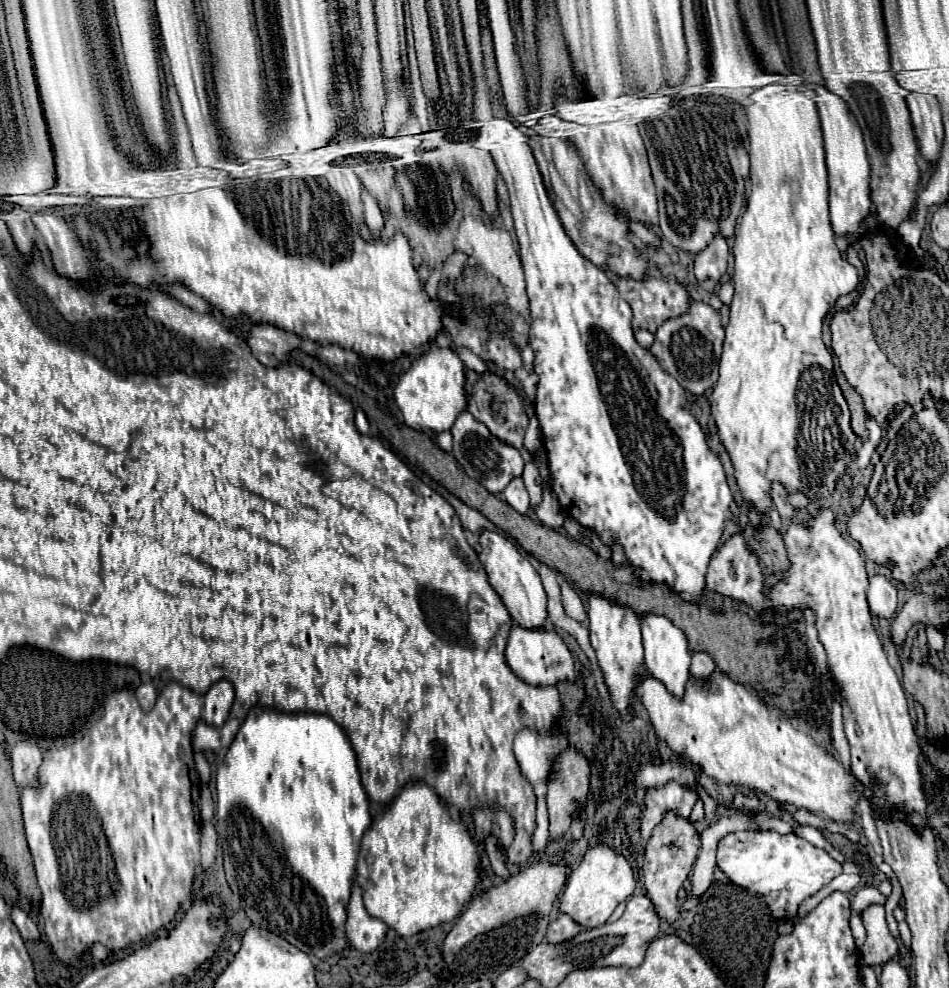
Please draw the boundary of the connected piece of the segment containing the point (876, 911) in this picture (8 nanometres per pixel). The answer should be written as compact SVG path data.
M871 905L863 911L863 923L867 929L867 941L861 947L861 957L865 965L883 965L897 955L897 943L889 933L885 907Z

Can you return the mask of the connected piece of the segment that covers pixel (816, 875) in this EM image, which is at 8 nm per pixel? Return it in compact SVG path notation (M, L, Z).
M763 829L735 831L721 837L717 845L717 865L739 887L763 895L773 919L791 919L801 901L841 873L841 865L823 849L817 849L793 833L781 835Z

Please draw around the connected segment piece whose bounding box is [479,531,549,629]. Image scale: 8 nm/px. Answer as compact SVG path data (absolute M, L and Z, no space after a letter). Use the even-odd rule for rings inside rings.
M483 531L479 541L485 547L485 553L481 553L479 559L485 565L491 587L503 599L511 619L523 629L545 629L547 619L549 619L549 611L545 609L547 597L545 597L545 589L541 585L541 579L537 577L537 571L533 569L533 565L517 551L517 547L507 537L503 537L499 533Z

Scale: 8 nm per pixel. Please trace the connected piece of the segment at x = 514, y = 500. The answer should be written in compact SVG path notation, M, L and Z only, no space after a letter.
M513 479L513 481L505 487L503 495L505 495L505 501L507 501L515 511L527 513L527 509L529 509L529 495L527 495L527 489L525 489L525 485L523 485L523 479Z

